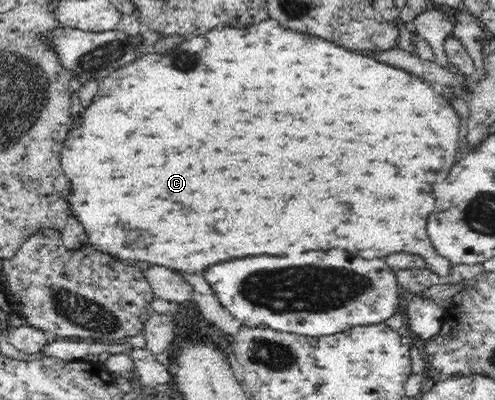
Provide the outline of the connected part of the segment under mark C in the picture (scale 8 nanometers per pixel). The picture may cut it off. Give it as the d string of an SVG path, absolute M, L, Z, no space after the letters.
M267 19L257 25L252 25L252 28L248 28L248 30L238 30L237 28L218 30L214 28L205 35L194 37L194 40L186 40L182 46L176 46L176 48L168 50L166 54L156 56L156 54L152 54L152 51L143 54L140 60L113 70L99 81L100 86L98 86L96 96L84 106L84 110L80 110L78 114L72 116L72 126L66 132L66 138L64 138L64 144L62 144L62 152L60 152L60 164L62 164L64 174L68 178L68 184L70 184L64 202L68 206L68 210L74 214L76 220L80 222L80 227L87 236L88 245L98 252L120 258L125 262L144 262L144 264L151 264L151 266L166 266L170 270L177 271L178 273L182 272L182 274L188 274L188 276L192 276L192 274L206 274L206 270L210 266L224 264L224 262L230 262L230 260L242 260L242 258L250 258L250 256L286 256L286 254L296 254L296 252L306 252L306 250L317 250L317 252L344 250L344 252L352 252L354 256L362 256L362 258L384 259L388 254L407 252L420 256L425 262L425 266L436 273L441 282L449 282L453 268L452 261L448 260L448 257L444 257L442 253L439 253L432 244L431 238L428 232L426 232L426 222L428 222L429 216L416 216L416 214L420 212L422 206L428 208L428 204L432 204L432 202L424 202L424 198L422 198L422 170L442 172L442 170L450 170L450 166L454 164L454 156L456 156L456 148L458 148L458 130L462 128L454 108L448 102L444 102L428 84L424 84L418 77L414 78L414 76L410 76L406 72L400 72L396 68L378 64L376 60L360 56L356 52L350 52L350 50L344 52L344 48L338 48L338 46L328 44L324 40L290 34L291 29L286 30L288 32L284 32L284 28L274 19Z

